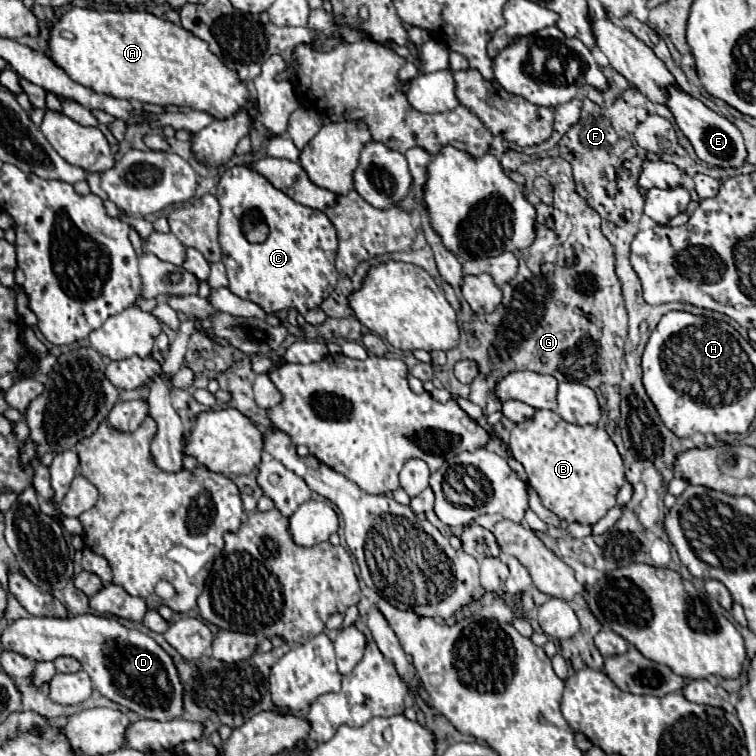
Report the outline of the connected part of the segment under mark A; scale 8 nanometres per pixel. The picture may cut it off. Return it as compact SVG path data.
M72 8L50 28L48 56L58 68L74 78L74 82L92 88L98 94L108 94L122 100L138 100L160 106L188 106L192 110L206 110L218 120L236 114L244 108L246 100L250 100L246 84L238 82L234 70L222 66L204 40L150 12L98 12L88 8Z

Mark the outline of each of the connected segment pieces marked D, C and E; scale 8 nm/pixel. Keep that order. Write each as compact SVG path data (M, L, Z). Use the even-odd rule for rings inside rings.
M68 614L62 618L46 618L46 616L28 616L12 622L2 632L2 646L6 650L14 650L30 660L56 660L58 656L72 656L76 658L82 668L90 674L94 686L100 690L102 696L110 698L112 702L126 706L140 718L152 720L174 720L182 716L182 684L172 664L172 658L146 634L138 630L130 630L122 626L116 618L96 616L96 614Z
M232 166L228 168L218 184L216 198L222 206L220 216L220 248L222 248L222 262L226 266L228 276L228 288L250 302L256 302L264 312L278 312L284 308L294 308L300 314L306 310L318 308L324 298L332 294L338 282L338 272L334 268L334 256L338 248L338 238L332 222L326 218L322 210L314 210L308 206L302 206L294 202L290 196L286 196L282 190L270 186L266 178L260 174L254 174L254 170L246 166ZM244 218L260 218L268 226L268 238L260 244L252 244L244 236Z
M670 84L666 88L666 96L668 96L668 100L666 100L668 110L674 114L678 128L692 142L696 156L702 162L706 162L710 166L720 166L720 168L740 168L746 162L746 146L744 146L744 140L742 140L742 132L730 120L718 116L716 112L712 112L700 100L686 94L676 84Z

